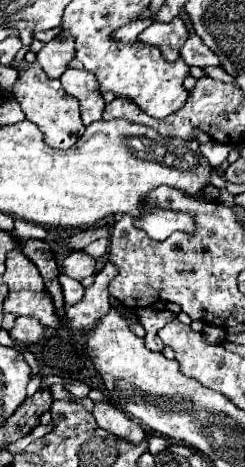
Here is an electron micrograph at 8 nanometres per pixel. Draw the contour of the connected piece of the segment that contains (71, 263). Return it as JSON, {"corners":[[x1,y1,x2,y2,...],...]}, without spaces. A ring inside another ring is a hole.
{"corners":[[72,252,64,262,62,262,62,272,74,280,84,280,86,276,92,276,96,272,96,262,88,258,84,252]]}

